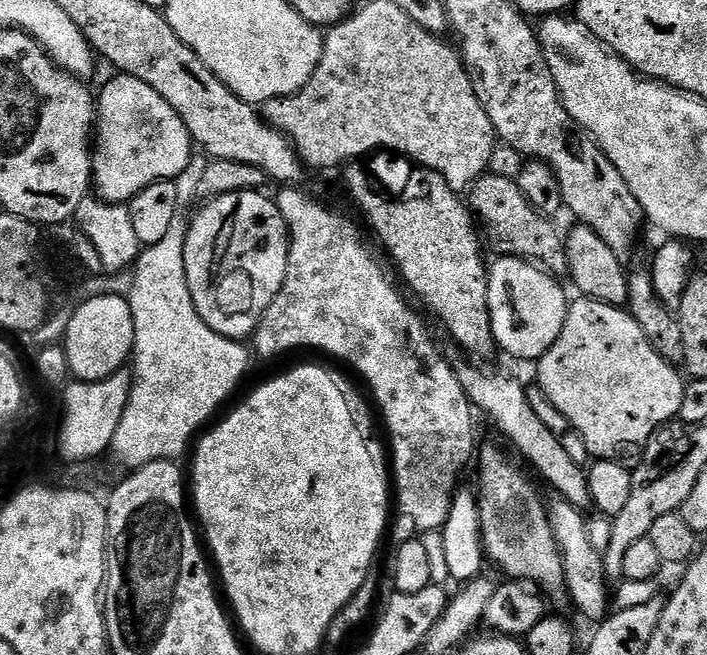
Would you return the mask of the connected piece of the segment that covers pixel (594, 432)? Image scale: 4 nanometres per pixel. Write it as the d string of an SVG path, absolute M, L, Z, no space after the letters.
M576 299L568 305L562 334L538 361L540 388L545 398L572 423L569 424L571 431L584 440L589 457L597 461L635 461L647 448L649 438L662 425L679 417L686 384L680 381L676 373L679 371L661 358L650 342L646 342L646 334L642 334L642 326L638 326L631 312L614 304Z

